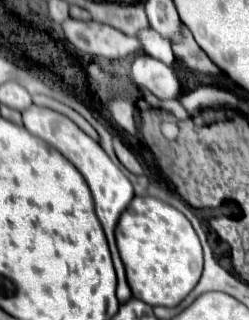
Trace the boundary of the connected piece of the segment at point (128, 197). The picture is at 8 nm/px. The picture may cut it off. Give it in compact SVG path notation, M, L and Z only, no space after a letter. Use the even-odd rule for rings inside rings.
M32 105L30 109L26 109L22 113L24 117L24 127L44 139L48 145L52 145L54 149L58 149L86 179L90 191L92 191L92 197L94 197L94 205L96 205L96 215L104 227L104 233L108 237L108 243L110 243L110 251L112 251L112 261L114 261L114 267L116 267L116 273L118 273L118 301L124 303L132 297L132 291L130 291L130 285L126 281L126 273L124 273L124 265L122 265L122 259L118 255L118 249L116 249L116 241L114 241L114 229L116 229L116 223L122 215L122 211L128 207L128 203L132 201L134 197L134 189L132 189L132 183L128 181L128 177L120 171L120 167L116 167L112 163L112 159L106 155L106 151L94 141L90 139L80 127L76 127L66 115L58 113L58 111L52 111L48 107L38 107L38 105Z

